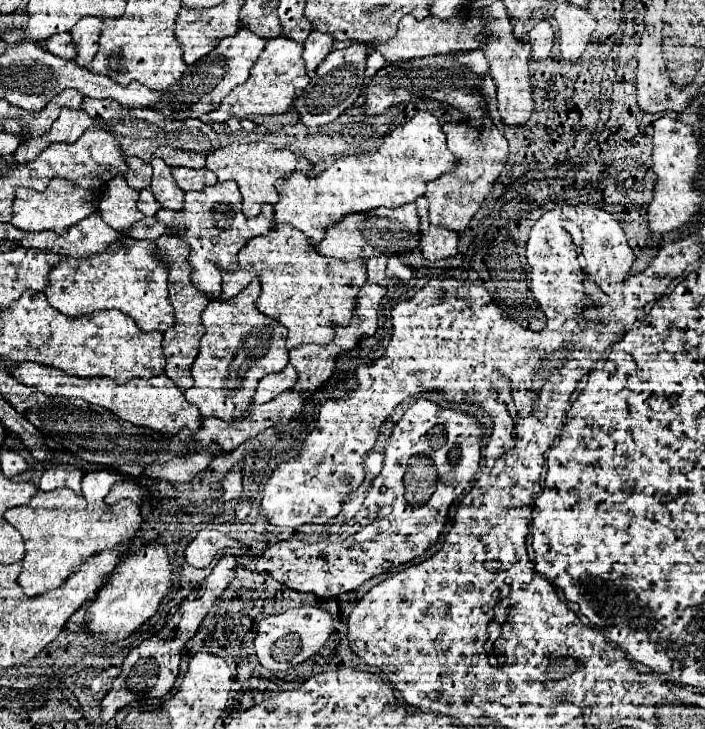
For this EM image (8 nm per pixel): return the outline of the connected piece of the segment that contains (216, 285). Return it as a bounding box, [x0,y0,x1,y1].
[157,181,273,299]

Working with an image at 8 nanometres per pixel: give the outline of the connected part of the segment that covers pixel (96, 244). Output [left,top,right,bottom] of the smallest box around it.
[17,213,121,257]

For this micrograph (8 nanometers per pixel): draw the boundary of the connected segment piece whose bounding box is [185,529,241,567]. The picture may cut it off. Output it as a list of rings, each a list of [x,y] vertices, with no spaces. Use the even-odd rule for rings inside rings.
[[[203,529],[197,533],[197,537],[187,545],[185,559],[193,567],[207,567],[211,561],[225,549],[225,547],[241,547],[237,539],[231,539],[229,535],[215,531],[215,529]]]

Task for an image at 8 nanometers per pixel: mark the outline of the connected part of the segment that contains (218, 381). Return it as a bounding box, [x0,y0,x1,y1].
[184,279,289,421]

